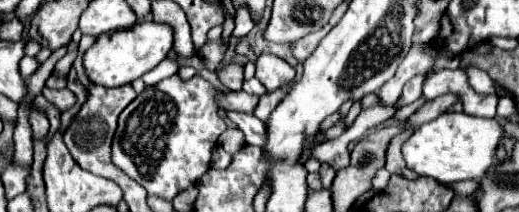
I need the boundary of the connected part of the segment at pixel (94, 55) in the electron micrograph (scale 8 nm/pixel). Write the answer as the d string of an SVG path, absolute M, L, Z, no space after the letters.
M142 20L128 30L116 30L100 34L92 48L84 54L84 68L90 82L100 86L124 86L134 82L136 78L144 76L152 68L156 68L172 50L174 32L168 24Z

